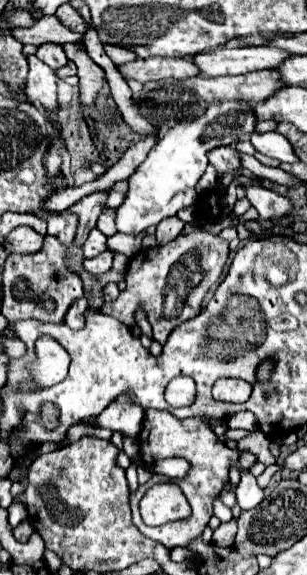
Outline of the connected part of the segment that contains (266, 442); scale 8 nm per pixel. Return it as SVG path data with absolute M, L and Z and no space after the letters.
M254 430L248 438L242 438L238 440L238 450L246 450L246 452L252 452L262 464L274 464L276 458L272 456L270 452L270 438L262 432L262 430Z

